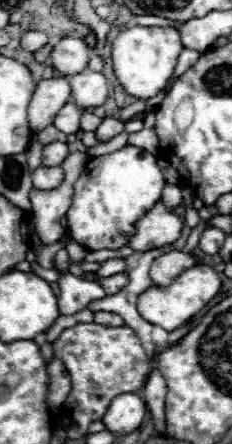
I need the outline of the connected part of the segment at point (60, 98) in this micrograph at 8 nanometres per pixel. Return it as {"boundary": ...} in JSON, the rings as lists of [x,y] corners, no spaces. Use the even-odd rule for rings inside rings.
{"boundary":[[[59,76],[59,78],[51,78],[51,80],[41,80],[37,84],[37,90],[29,102],[29,128],[31,132],[41,132],[45,130],[57,110],[61,110],[61,106],[65,102],[69,102],[71,98],[71,88],[69,88],[69,80]]]}

